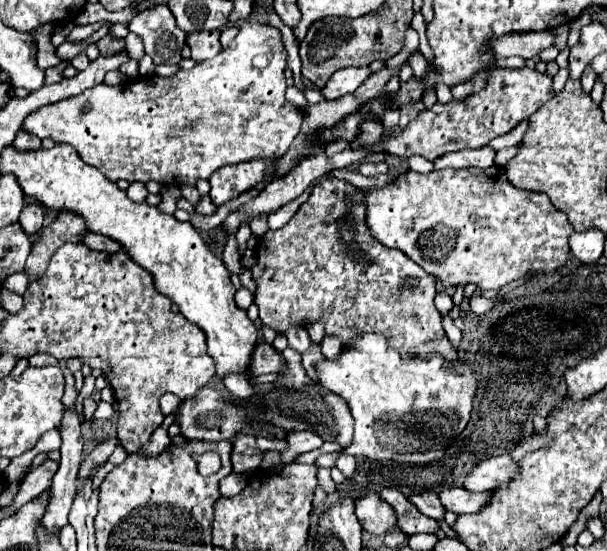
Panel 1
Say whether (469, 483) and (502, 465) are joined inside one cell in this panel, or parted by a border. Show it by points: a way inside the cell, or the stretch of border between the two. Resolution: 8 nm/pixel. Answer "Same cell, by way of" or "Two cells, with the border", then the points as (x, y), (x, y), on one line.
Same cell, by way of (483, 470)

